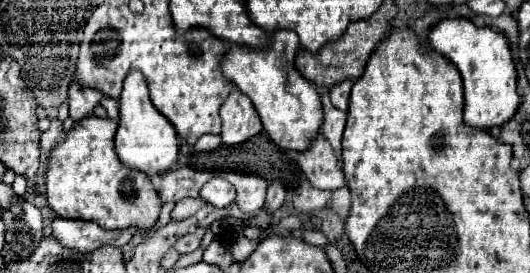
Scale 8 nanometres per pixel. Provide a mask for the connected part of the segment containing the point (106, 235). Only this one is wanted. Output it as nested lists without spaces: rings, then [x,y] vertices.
[[[53,219],[51,223],[53,235],[59,239],[63,247],[77,249],[81,253],[91,253],[103,245],[123,247],[129,243],[129,239],[135,235],[135,229],[123,229],[123,231],[107,231],[91,221],[75,221],[75,219]]]

